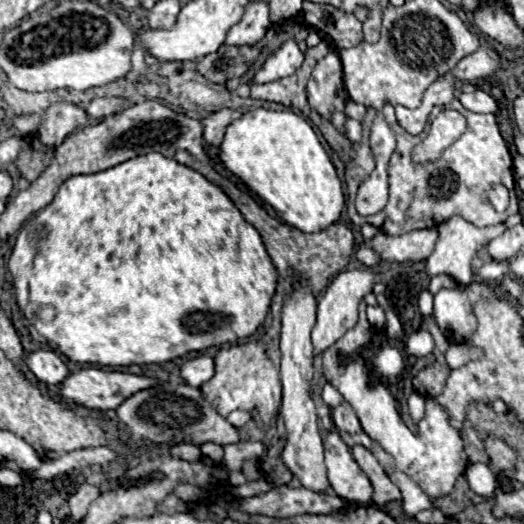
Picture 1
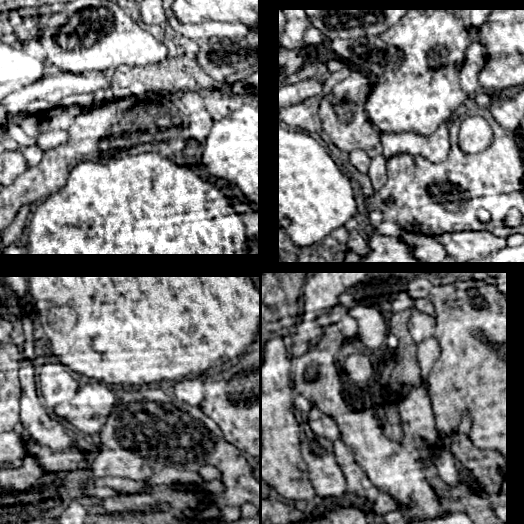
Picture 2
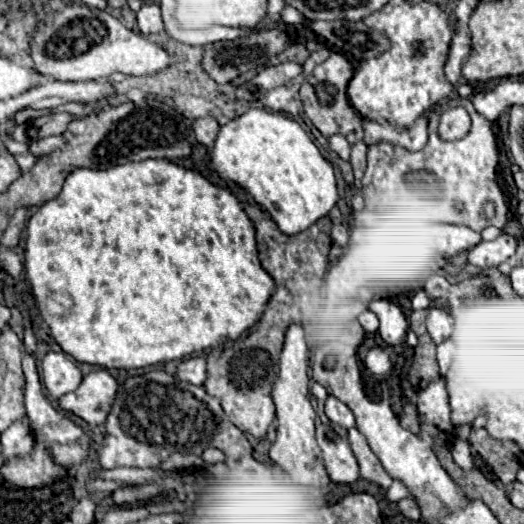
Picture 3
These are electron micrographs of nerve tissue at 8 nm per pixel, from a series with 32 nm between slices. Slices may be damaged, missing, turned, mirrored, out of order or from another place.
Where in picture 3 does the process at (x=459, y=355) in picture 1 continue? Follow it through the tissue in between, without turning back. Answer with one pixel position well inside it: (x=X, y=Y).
(x=447, y=352)

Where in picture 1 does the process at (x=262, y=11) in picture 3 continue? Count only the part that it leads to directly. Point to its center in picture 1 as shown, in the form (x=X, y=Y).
(x=205, y=25)

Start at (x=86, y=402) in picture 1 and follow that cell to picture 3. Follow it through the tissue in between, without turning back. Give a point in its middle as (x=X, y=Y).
(x=92, y=401)

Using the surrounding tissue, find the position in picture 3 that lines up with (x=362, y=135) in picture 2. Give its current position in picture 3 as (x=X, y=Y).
(x=343, y=119)

